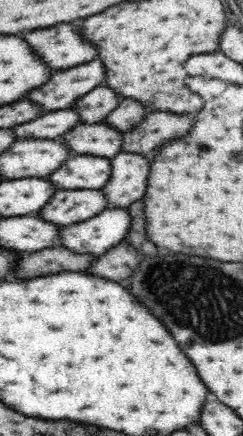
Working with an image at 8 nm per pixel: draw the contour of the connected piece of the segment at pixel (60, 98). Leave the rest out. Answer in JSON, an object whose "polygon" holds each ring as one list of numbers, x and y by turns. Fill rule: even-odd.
{"polygon":[[94,59,90,63,56,73,42,89,34,89,28,99,50,112,69,110,80,97,102,85,102,81,106,81,106,69,102,61]]}

